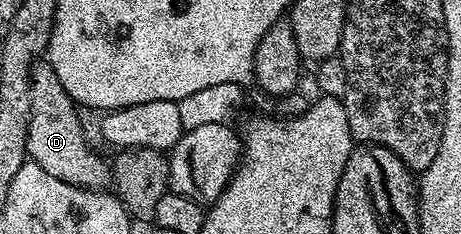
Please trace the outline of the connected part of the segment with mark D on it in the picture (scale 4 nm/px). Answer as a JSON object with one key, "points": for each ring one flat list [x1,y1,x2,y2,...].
{"points":[[37,60,30,72,30,131,26,135,30,160,38,163,42,171,54,175,54,179,62,179,79,189,107,190,113,184,112,166,107,160,104,162,84,138,81,110,66,87,62,87,62,79,58,79,51,60]]}

